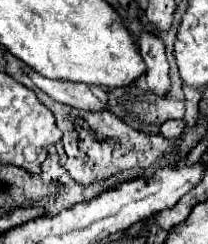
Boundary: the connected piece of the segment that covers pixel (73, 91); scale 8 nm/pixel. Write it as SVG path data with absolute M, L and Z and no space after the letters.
M32 68L26 70L26 76L48 96L54 100L60 100L62 104L80 108L80 110L106 110L106 92L102 88L88 88L86 84L68 84L66 80L48 80L46 76L40 76L38 72L32 72Z

